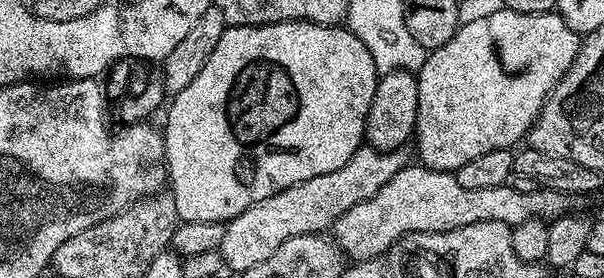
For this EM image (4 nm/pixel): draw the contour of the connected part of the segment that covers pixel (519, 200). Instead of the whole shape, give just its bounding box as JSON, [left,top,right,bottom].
[333,165,567,261]

